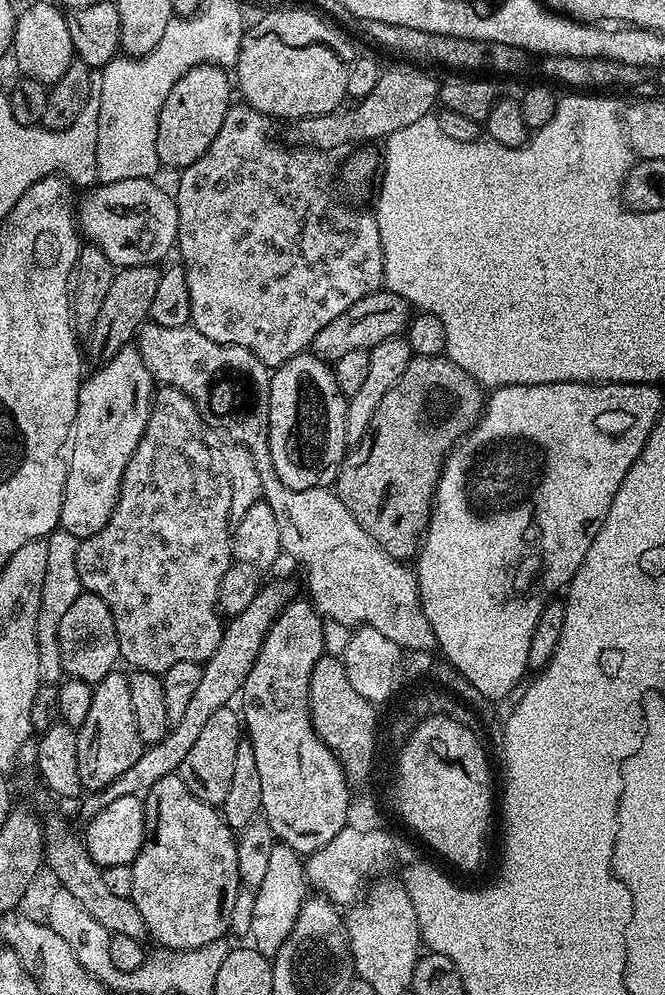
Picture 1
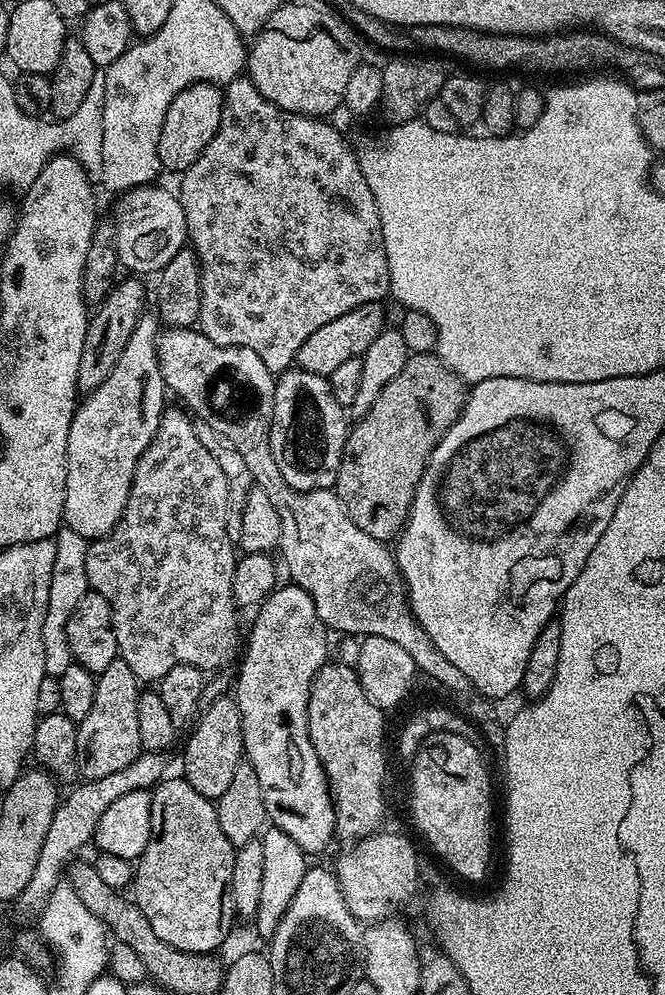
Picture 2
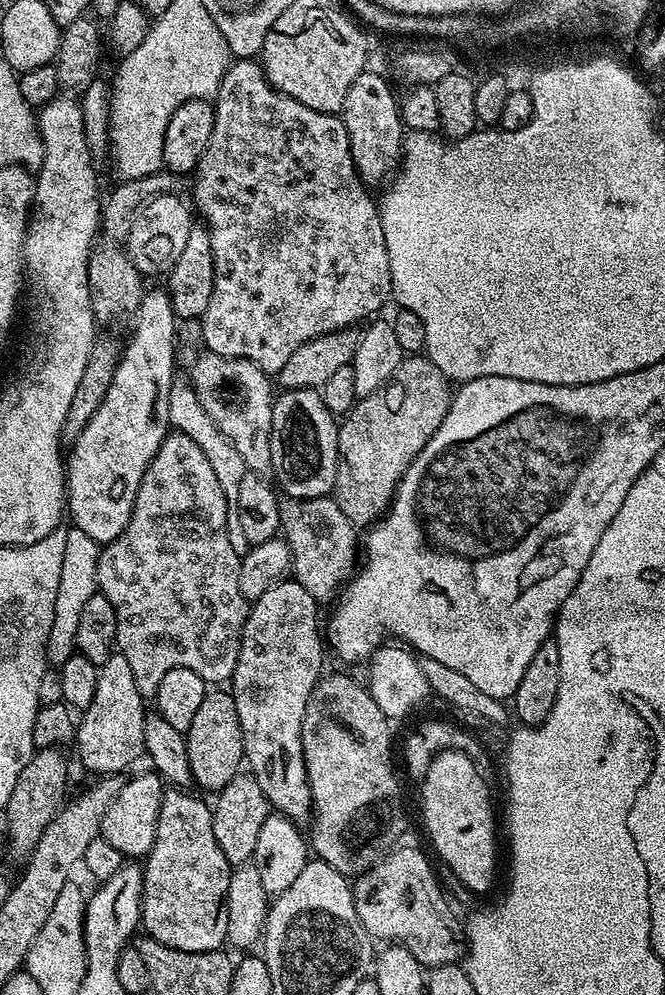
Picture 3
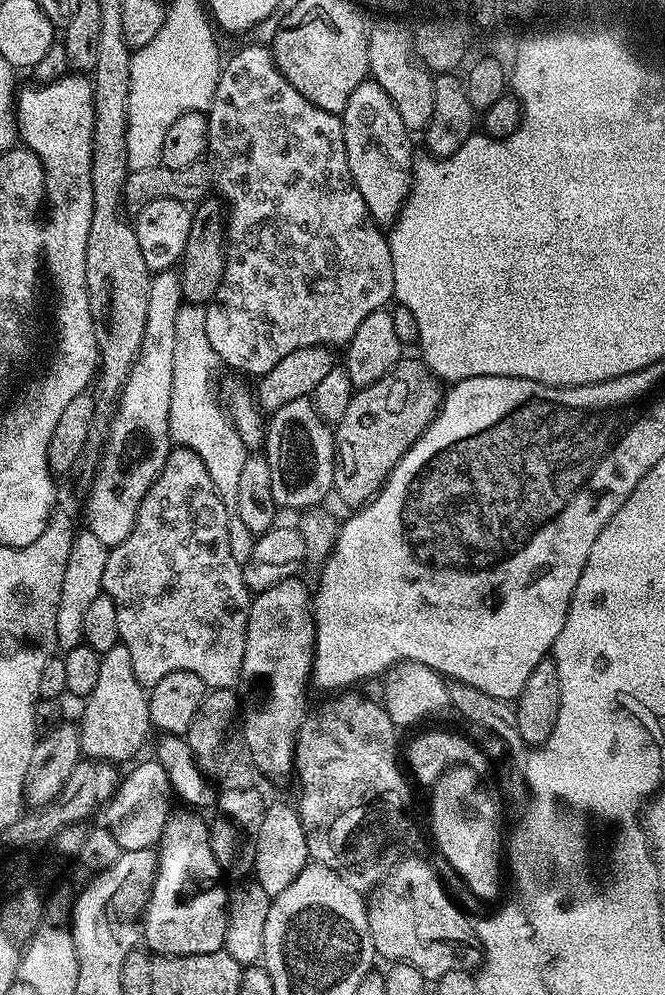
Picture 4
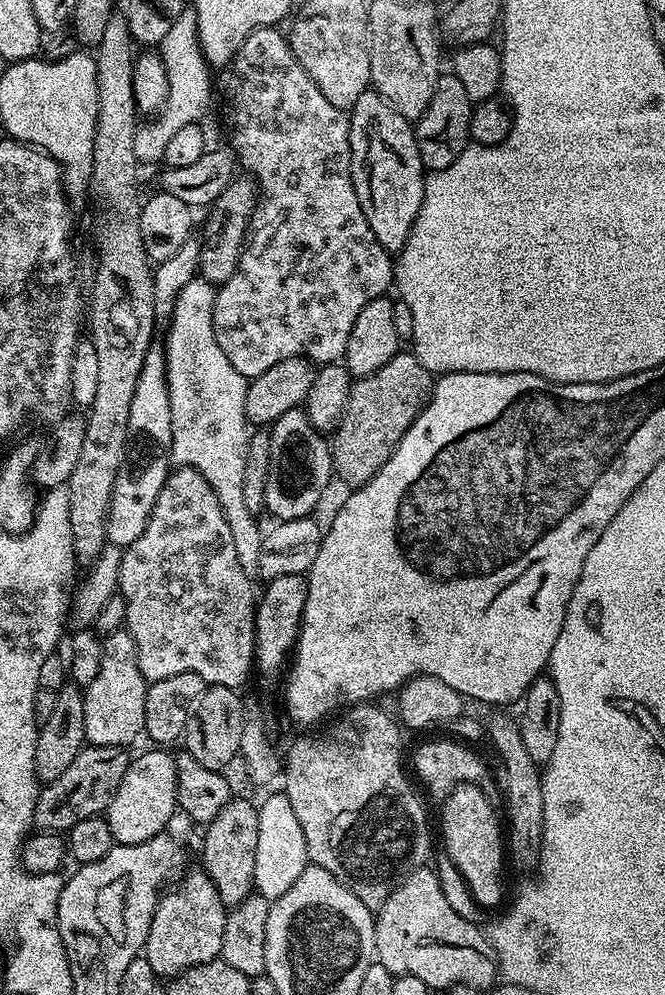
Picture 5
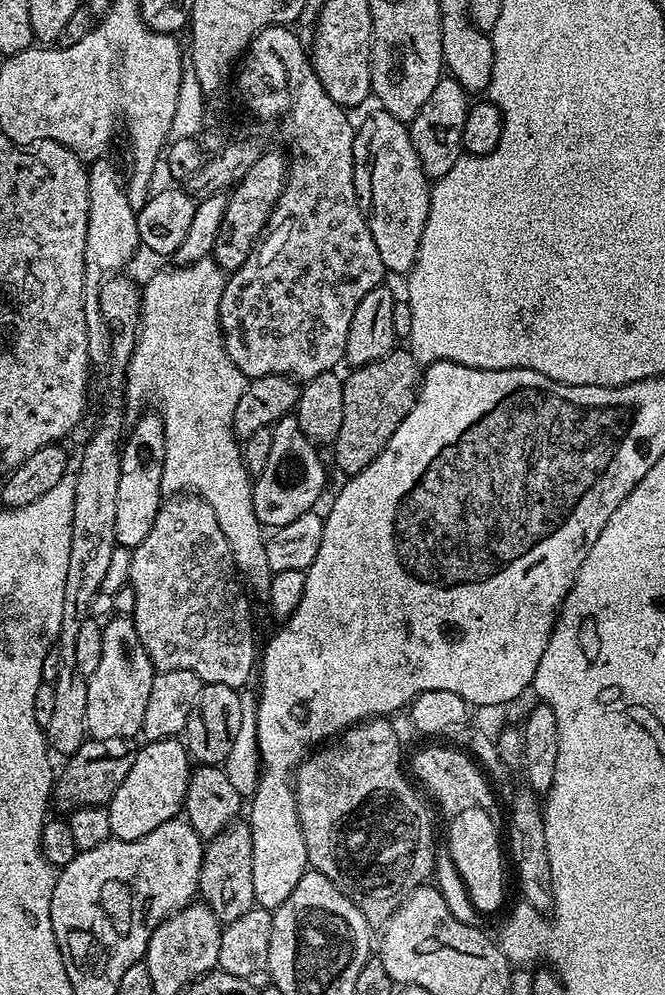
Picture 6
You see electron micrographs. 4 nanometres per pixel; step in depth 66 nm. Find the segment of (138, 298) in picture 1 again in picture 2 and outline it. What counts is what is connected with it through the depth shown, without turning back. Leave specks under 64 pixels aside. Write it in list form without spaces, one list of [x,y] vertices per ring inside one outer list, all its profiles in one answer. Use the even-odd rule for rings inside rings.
[[[128,278],[113,283],[108,295],[98,304],[94,315],[89,319],[86,330],[86,342],[82,359],[78,361],[77,389],[87,394],[94,391],[106,378],[110,378],[110,370],[114,370],[118,358],[122,358],[122,350],[126,350],[126,342],[130,342],[130,334],[134,334],[134,326],[138,326],[141,316],[145,315],[143,279]]]

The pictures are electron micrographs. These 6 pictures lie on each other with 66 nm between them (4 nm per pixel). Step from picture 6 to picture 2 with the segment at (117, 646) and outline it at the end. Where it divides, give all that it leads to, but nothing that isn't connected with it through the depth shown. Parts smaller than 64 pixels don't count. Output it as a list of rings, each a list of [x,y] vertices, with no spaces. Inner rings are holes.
[[[119,658],[110,662],[109,666],[96,676],[96,689],[94,690],[94,706],[86,718],[78,725],[78,754],[76,762],[78,772],[84,780],[97,780],[106,778],[106,774],[114,774],[122,770],[122,766],[130,766],[140,756],[142,751],[138,738],[138,698],[142,691],[134,670],[126,666],[126,662]]]

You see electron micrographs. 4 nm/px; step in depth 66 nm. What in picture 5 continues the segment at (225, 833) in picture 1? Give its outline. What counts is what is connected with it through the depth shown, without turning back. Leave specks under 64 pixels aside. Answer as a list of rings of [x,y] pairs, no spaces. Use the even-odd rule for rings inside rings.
[[[188,870],[176,886],[173,892],[165,891],[156,903],[142,949],[142,955],[149,960],[157,978],[171,978],[183,974],[188,968],[209,964],[220,956],[222,950],[222,934],[228,912],[214,882],[210,882],[203,870]]]

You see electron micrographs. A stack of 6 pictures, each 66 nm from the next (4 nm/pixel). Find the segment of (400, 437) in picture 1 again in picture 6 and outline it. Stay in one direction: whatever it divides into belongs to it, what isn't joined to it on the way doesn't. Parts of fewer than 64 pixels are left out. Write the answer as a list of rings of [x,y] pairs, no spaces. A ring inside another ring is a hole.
[[[393,350],[387,352],[381,360],[375,360],[369,364],[363,364],[361,368],[352,368],[349,376],[343,377],[344,393],[342,402],[342,430],[338,430],[338,438],[334,442],[336,448],[336,464],[344,471],[344,474],[355,474],[370,466],[374,458],[378,458],[385,446],[390,442],[394,430],[410,414],[410,410],[416,404],[416,393],[422,383],[422,365],[413,358],[407,350]]]

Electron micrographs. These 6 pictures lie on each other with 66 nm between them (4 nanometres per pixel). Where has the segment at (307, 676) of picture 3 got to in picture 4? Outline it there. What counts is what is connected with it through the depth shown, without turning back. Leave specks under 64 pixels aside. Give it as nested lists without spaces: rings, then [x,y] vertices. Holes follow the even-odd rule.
[[[300,578],[283,580],[265,592],[255,593],[246,626],[246,654],[242,654],[238,685],[242,744],[252,755],[253,766],[272,780],[284,780],[287,776],[289,779],[294,772],[296,732],[309,707],[307,692],[315,634],[310,588]]]

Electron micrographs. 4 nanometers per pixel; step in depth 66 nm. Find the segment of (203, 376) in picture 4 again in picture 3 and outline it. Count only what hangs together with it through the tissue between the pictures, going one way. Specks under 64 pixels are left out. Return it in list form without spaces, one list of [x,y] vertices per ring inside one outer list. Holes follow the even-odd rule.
[[[173,383],[168,403],[168,423],[175,431],[184,432],[190,438],[194,438],[194,442],[198,442],[198,446],[202,446],[202,454],[206,454],[206,458],[210,458],[210,466],[214,466],[214,474],[218,474],[222,494],[228,499],[230,546],[234,546],[237,556],[244,557],[250,545],[238,522],[238,485],[241,484],[246,471],[242,462],[242,454],[238,454],[238,450],[234,450],[232,441],[223,436],[216,423],[210,418],[210,414],[206,414],[206,410],[202,410],[202,402],[198,402],[191,383]]]

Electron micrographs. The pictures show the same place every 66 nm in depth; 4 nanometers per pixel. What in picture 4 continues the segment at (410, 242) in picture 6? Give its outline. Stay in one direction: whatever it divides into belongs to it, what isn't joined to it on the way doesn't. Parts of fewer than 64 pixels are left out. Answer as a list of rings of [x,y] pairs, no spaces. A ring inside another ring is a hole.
[[[371,78],[354,86],[354,94],[350,94],[350,102],[346,102],[342,119],[346,138],[346,158],[350,174],[358,186],[358,194],[362,194],[362,202],[366,202],[377,224],[391,225],[400,215],[412,189],[413,137],[402,118],[398,118],[398,110],[394,110],[390,94],[386,94],[386,90],[382,90],[382,86],[378,86],[378,82]]]

